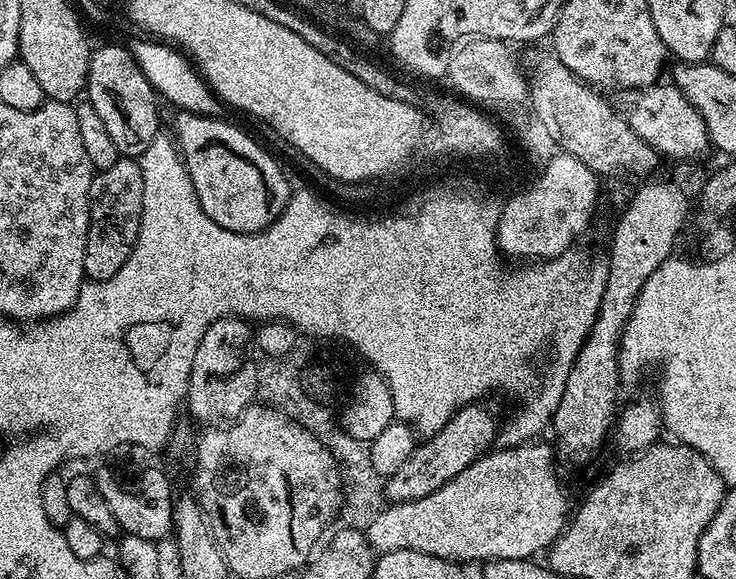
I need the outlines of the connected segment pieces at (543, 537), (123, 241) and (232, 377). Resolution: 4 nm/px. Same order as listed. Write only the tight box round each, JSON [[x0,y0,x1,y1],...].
[[366,442,569,562],[84,158,142,281],[186,316,258,426]]

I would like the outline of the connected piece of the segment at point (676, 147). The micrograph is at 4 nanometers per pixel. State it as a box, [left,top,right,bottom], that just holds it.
[622,82,710,160]

